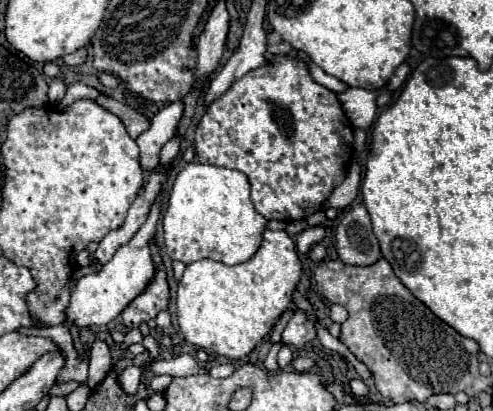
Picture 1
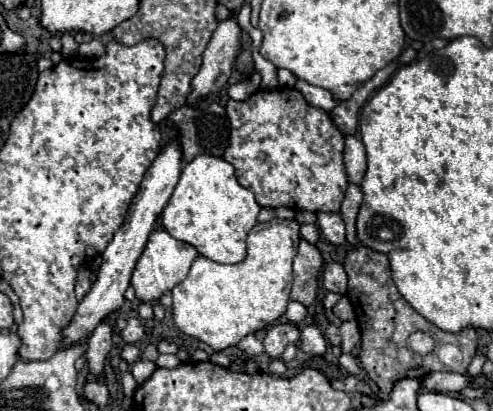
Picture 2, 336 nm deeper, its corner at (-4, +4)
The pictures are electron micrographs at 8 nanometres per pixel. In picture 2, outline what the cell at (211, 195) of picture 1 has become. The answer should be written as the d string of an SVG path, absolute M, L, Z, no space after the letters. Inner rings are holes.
M200 154L184 166L180 182L162 210L162 224L174 238L192 244L202 256L220 264L238 264L246 258L246 234L254 228L258 212L254 194L238 184L234 166L222 158Z

